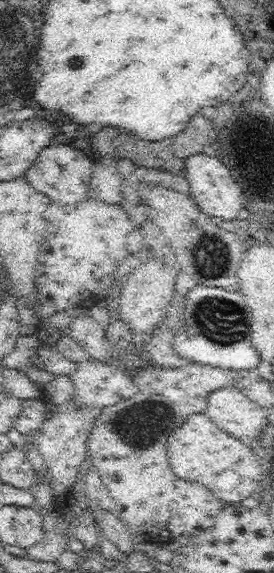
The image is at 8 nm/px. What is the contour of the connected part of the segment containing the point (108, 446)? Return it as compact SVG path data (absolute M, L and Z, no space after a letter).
M191 363L185 367L175 369L165 368L156 364L148 364L146 367L141 367L141 369L135 370L134 372L129 370L127 373L131 376L133 383L137 385L138 392L126 400L121 400L114 406L103 407L102 414L94 422L94 427L87 437L86 442L89 450L89 457L91 457L91 463L95 465L95 469L99 471L101 480L105 483L107 489L109 489L109 495L111 495L113 505L115 505L115 514L121 518L121 521L125 523L129 531L144 539L146 548L151 548L156 545L162 545L162 543L171 542L173 539L179 538L179 535L187 535L187 533L189 533L189 535L195 536L196 534L213 527L216 524L218 513L226 506L226 504L223 503L223 501L220 500L210 489L207 489L205 485L199 485L199 483L193 483L193 481L187 483L187 481L183 481L183 479L177 479L177 477L173 475L173 471L171 471L166 449L169 435L171 435L179 425L183 425L191 414L203 412L207 409L207 395L209 395L211 391L215 391L215 389L219 389L219 387L232 387L239 372L224 370L211 365Z

